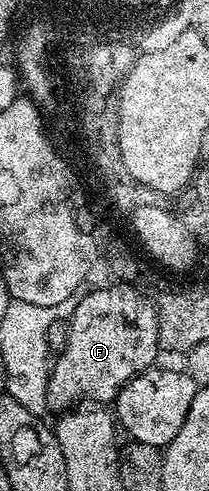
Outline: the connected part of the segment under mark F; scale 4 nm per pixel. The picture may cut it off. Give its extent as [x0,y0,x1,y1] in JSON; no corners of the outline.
[46,283,160,413]

